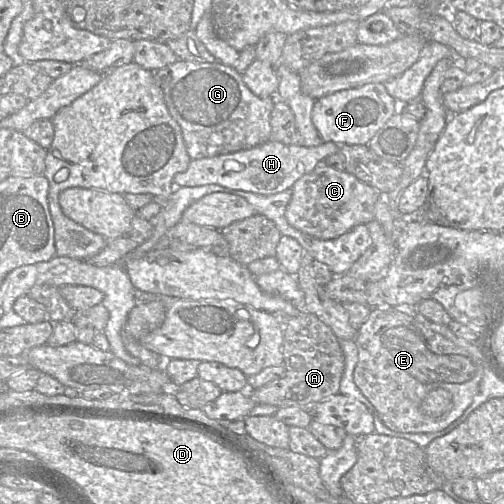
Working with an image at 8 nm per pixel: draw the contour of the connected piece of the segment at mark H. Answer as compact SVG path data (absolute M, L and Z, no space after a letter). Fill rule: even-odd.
M269 140L237 152L191 159L187 169L174 176L173 184L174 187L218 184L229 189L273 195L292 188L298 179L312 172L319 164L325 164L324 160L339 150L340 145L333 142L323 142L316 147L305 147Z

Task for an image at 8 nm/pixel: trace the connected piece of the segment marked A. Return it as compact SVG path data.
M302 310L296 316L284 320L283 356L285 374L258 389L250 389L250 396L256 404L273 406L297 406L309 409L327 397L339 392L344 372L345 358L340 340L316 315Z

